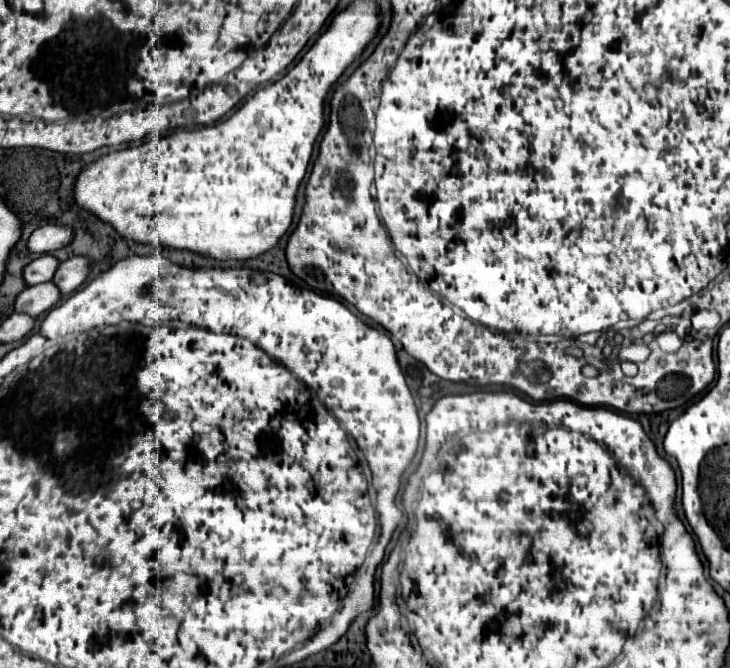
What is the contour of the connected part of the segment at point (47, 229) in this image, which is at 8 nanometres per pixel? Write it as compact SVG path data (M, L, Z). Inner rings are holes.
M49 224L49 226L41 226L37 228L31 238L29 238L29 250L35 254L45 254L45 252L53 252L59 248L65 248L67 244L71 244L75 232L71 232L71 228L63 226L63 224Z

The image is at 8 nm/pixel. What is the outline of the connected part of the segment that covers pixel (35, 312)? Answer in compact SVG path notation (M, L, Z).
M53 282L37 284L37 286L27 286L15 302L15 312L25 312L29 316L39 316L53 308L61 298L59 288Z

